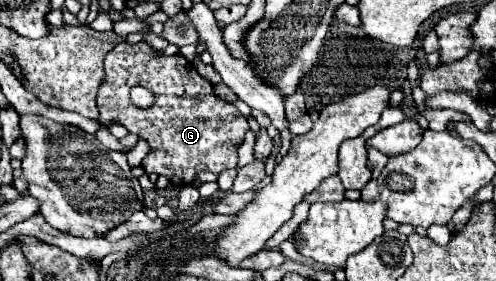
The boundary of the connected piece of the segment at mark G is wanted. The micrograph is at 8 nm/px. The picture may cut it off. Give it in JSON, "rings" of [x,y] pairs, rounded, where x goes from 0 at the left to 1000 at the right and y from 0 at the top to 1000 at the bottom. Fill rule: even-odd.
{"rings":[[[246,149],[226,185],[218,185],[210,214],[210,242],[214,242],[214,285],[198,327],[202,427],[214,448],[222,448],[218,427],[238,427],[262,477],[274,477],[302,512],[302,548],[286,569],[294,619],[327,619],[347,655],[371,662],[371,655],[387,655],[399,612],[423,605],[440,619],[448,605],[476,598],[476,512],[492,498],[492,477],[500,470],[500,427],[488,413],[472,370],[448,363],[431,335],[431,306],[395,256],[387,221],[379,221],[363,192],[310,199],[310,171],[302,171],[290,149],[278,149],[278,157]],[[266,306],[290,306],[306,320],[315,335],[315,370],[298,391],[274,384],[258,342]]]}

